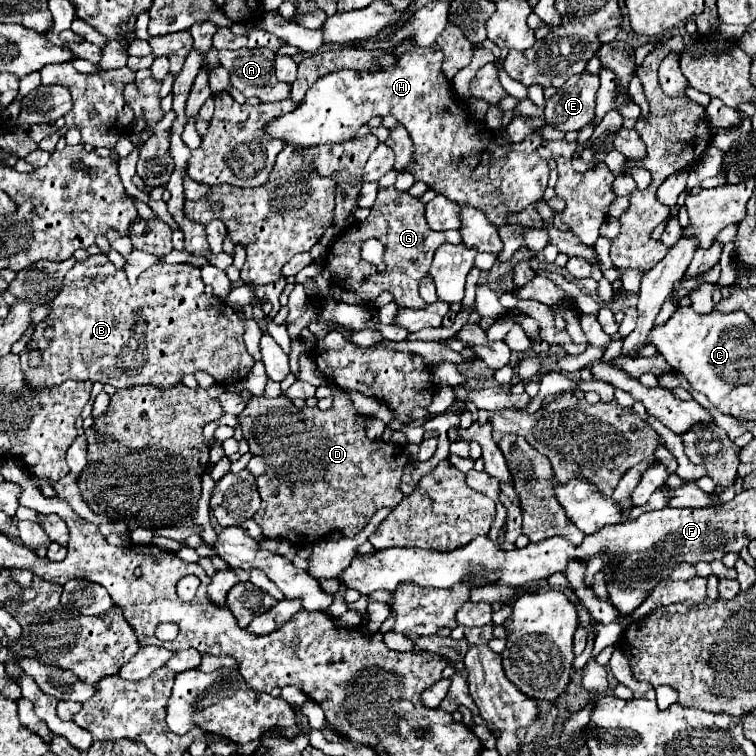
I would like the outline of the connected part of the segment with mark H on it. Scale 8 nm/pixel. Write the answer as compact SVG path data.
M433 45L427 49L411 47L409 51L397 55L393 67L383 67L377 71L333 71L321 77L307 91L305 99L295 111L281 115L273 123L269 123L267 131L269 135L285 139L287 143L297 143L301 147L315 147L325 143L349 141L355 137L361 125L369 121L369 117L393 115L409 131L409 137L413 141L413 159L405 171L409 171L415 177L415 181L423 181L437 195L445 195L447 199L459 205L471 205L475 209L481 209L487 215L489 223L495 227L509 225L507 217L511 213L519 213L527 205L541 201L547 189L549 165L537 153L537 149L543 147L543 137L539 133L531 133L521 143L499 145L497 133L489 131L485 123L479 123L471 117L465 99L461 99L459 103L453 83L441 71L441 63L443 63L443 51L437 45Z

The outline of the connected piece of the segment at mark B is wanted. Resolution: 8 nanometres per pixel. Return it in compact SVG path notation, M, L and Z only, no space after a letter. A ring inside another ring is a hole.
M99 253L89 257L85 263L75 263L75 267L65 275L59 295L53 299L51 315L39 323L35 329L31 345L19 355L25 379L33 389L43 389L57 385L67 379L75 381L101 381L117 389L135 385L155 385L159 389L171 389L181 383L181 375L205 371L217 379L221 385L231 385L243 381L255 359L247 353L243 343L245 325L235 309L225 305L219 297L205 295L205 283L201 281L201 271L191 265L153 265L143 271L137 281L129 281L123 269L117 269L107 255ZM47 323L53 329L53 337L45 339L43 331ZM41 351L41 365L29 365L29 353Z

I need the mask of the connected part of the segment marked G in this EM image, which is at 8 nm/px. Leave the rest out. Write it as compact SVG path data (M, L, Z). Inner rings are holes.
M379 187L377 201L371 207L371 215L365 221L353 223L351 227L347 227L345 237L335 239L335 243L329 247L321 277L313 277L303 283L309 299L315 303L313 305L315 313L313 313L313 321L309 323L309 331L317 339L323 339L329 331L337 329L337 323L331 323L331 321L319 323L319 315L323 311L321 305L325 301L341 301L341 303L369 307L377 299L379 293L389 291L395 295L399 307L425 309L427 303L419 295L419 283L429 273L431 259L437 247L441 247L443 243L445 243L445 235L433 231L427 225L425 205L417 197L411 197L409 193L399 193L393 187L389 189ZM369 237L375 237L385 245L381 269L363 261L359 255L363 241Z

